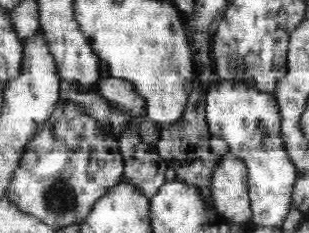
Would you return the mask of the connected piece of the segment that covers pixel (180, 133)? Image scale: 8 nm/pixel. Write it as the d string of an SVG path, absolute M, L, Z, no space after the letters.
M195 75L195 89L193 89L193 93L191 93L191 97L189 97L189 103L187 103L187 111L185 111L185 115L183 115L181 119L175 121L174 125L171 125L169 129L161 129L161 141L159 141L159 147L157 147L157 151L152 151L152 149L148 149L146 145L143 145L139 141L139 138L136 137L136 135L132 131L125 131L125 135L123 135L123 137L121 137L121 139L117 141L119 153L121 154L121 157L124 160L124 173L127 174L127 180L135 182L135 185L139 186L139 189L141 189L142 193L146 195L146 197L149 197L151 199L158 193L159 189L162 188L162 185L167 182L167 179L165 179L165 171L167 167L170 167L171 169L175 170L175 175L179 180L199 188L200 193L202 193L204 197L208 199L209 202L209 196L207 196L207 193L209 193L209 191L206 191L206 185L208 184L208 175L210 174L212 167L215 165L216 159L220 156L215 155L210 150L209 140L211 136L212 135L208 132L208 127L206 124L206 93L200 93L200 91L196 89L196 75Z

